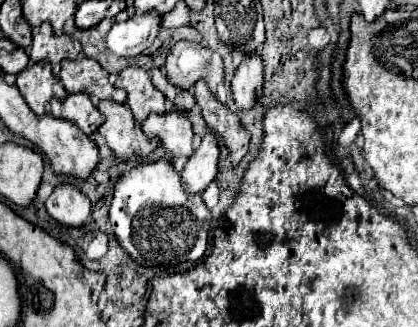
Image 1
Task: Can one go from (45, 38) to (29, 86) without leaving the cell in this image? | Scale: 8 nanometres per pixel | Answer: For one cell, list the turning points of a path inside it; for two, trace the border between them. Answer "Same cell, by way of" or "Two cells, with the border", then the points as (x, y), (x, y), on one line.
Two cells, with the border (31, 63), (47, 60), (47, 63), (51, 64), (53, 73), (58, 76)

